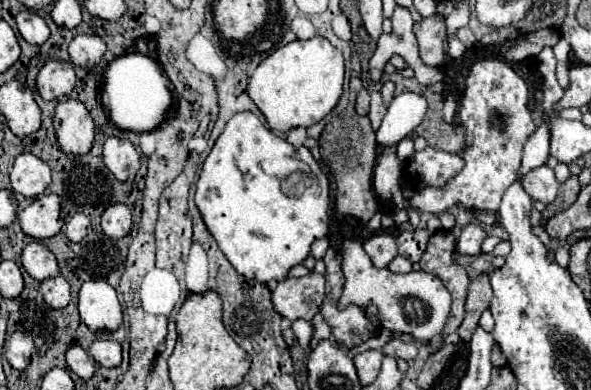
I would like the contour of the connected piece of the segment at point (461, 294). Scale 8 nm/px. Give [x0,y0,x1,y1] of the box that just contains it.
[419,230,469,336]

